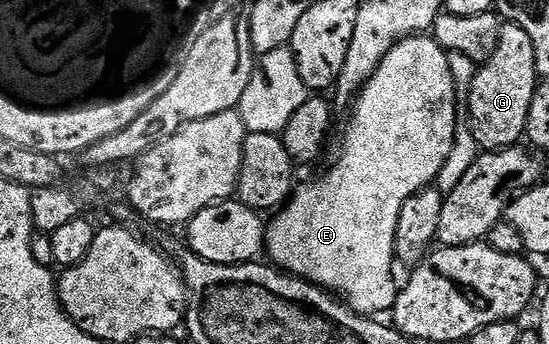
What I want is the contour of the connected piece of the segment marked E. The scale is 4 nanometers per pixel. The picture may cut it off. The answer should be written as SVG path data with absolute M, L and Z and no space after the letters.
M426 33L401 39L384 61L380 61L376 73L372 73L354 100L346 140L334 167L328 168L315 183L306 183L303 187L301 184L271 218L275 219L269 220L264 247L275 259L271 260L283 272L339 296L346 295L342 296L346 306L359 315L378 317L381 311L389 312L400 290L400 283L394 280L396 221L400 221L404 201L417 191L427 190L437 180L440 169L444 169L458 128L459 102L448 65L448 52Z

